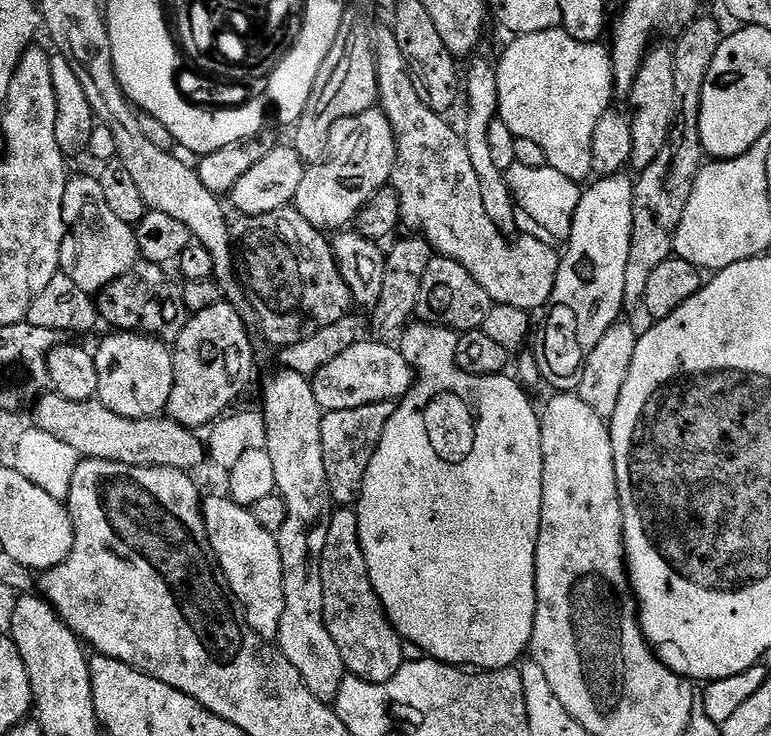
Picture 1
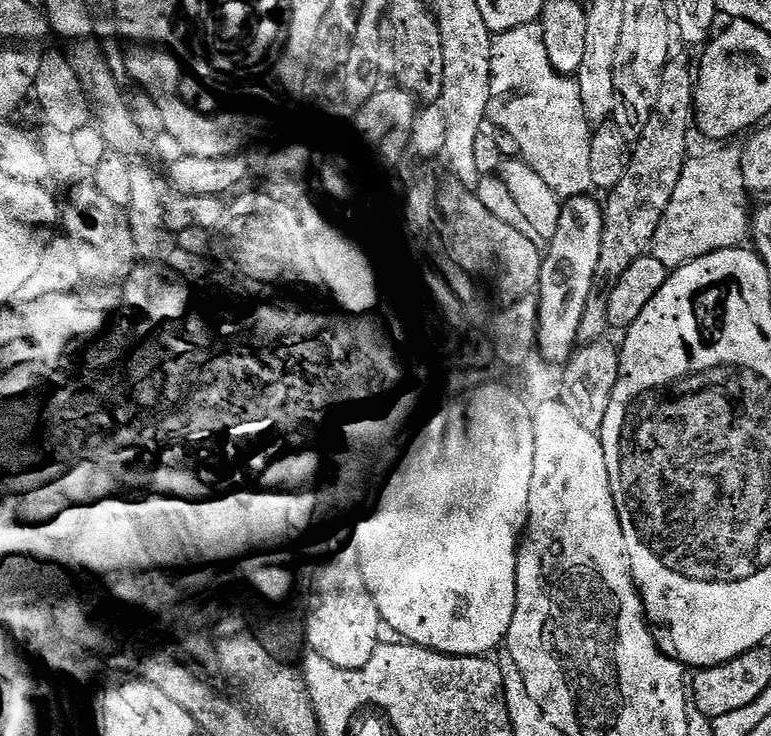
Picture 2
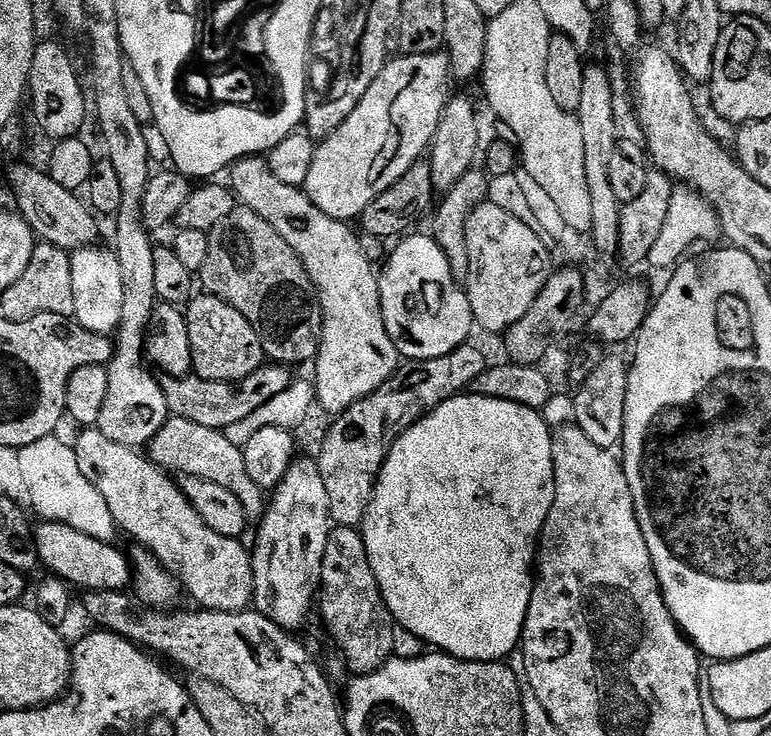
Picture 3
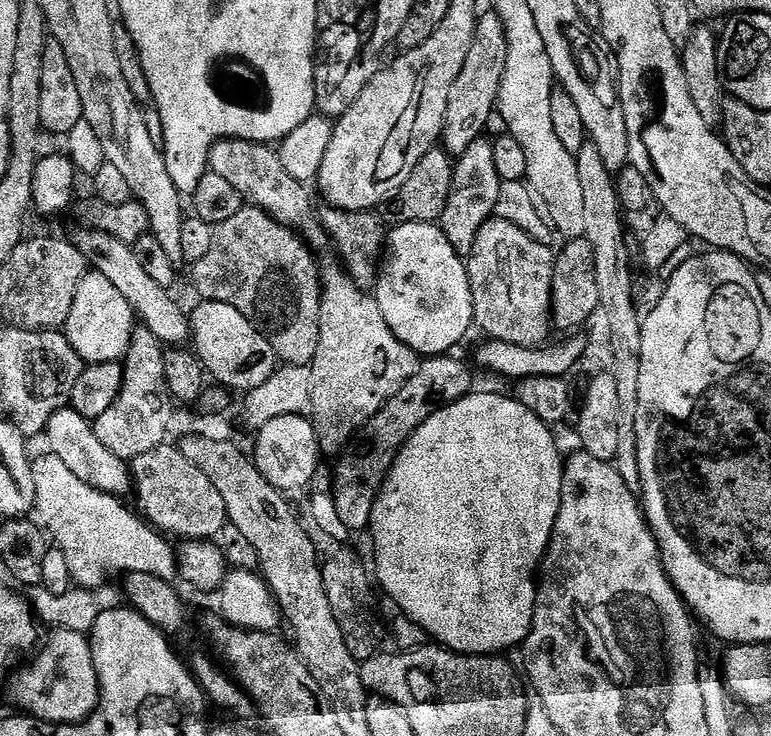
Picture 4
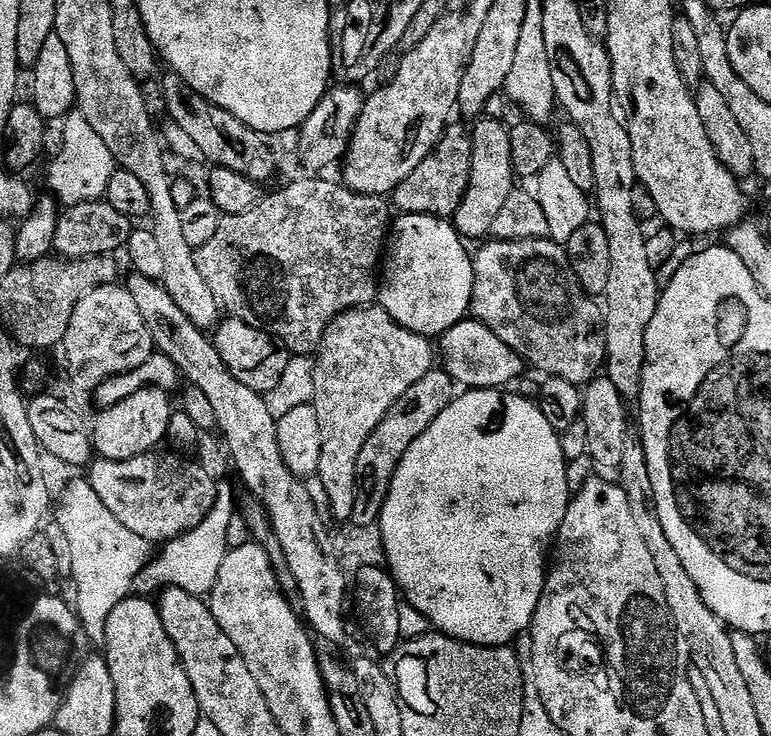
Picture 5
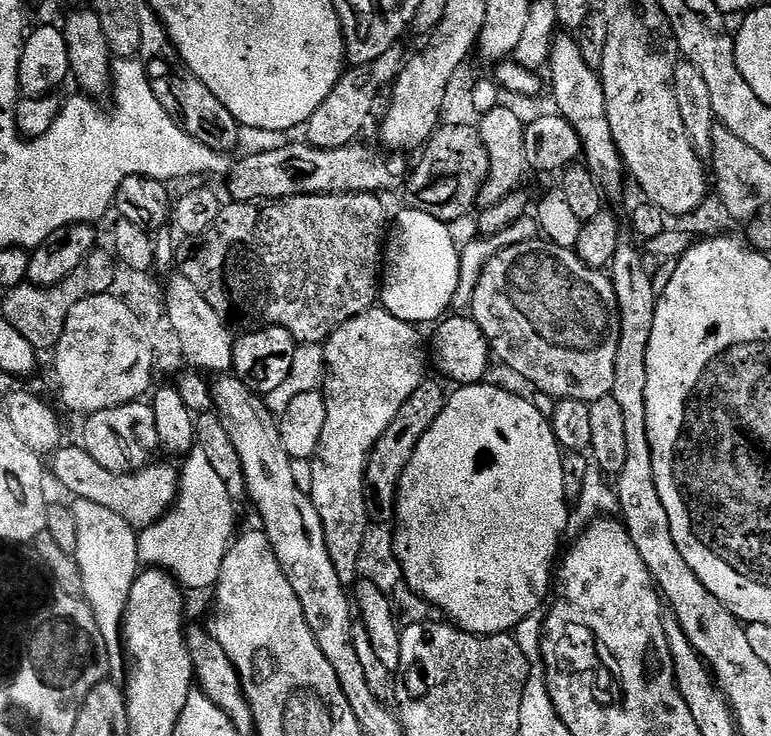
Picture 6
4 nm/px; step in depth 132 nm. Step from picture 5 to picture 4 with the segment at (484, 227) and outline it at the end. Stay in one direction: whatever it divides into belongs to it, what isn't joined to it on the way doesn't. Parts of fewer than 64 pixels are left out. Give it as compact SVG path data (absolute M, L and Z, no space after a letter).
M481 138L471 143L470 148L455 161L450 198L446 198L446 210L442 210L438 223L450 241L450 246L454 246L460 256L466 258L472 253L478 230L482 230L482 226L493 219L500 184L498 170L494 166L491 139Z

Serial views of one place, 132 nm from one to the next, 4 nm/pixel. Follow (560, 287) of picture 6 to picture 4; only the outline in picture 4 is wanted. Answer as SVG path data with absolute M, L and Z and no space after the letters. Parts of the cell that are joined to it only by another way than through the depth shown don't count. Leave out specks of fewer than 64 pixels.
M493 218L488 220L474 242L474 250L466 257L470 294L475 327L481 328L485 337L501 340L514 346L539 348L549 343L548 335L554 332L552 323L552 279L556 258L551 247L535 240L529 232L523 232L508 221Z

